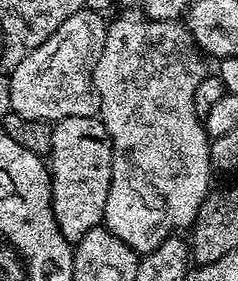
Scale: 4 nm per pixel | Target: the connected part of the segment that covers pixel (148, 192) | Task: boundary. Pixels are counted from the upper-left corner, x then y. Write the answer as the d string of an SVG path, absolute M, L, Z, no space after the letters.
M144 16L133 17L137 18L121 18L114 26L112 23L112 25L106 29L105 47L99 56L99 60L95 64L93 87L97 89L100 120L107 128L109 139L113 145L111 188L107 192L107 208L105 209L103 222L111 233L115 236L119 236L119 240L123 240L123 244L130 246L138 256L144 256L152 252L155 248L159 248L159 244L163 244L163 240L180 235L192 227L193 222L197 219L197 213L201 205L205 198L211 193L209 181L215 176L215 169L209 156L211 139L209 133L205 131L202 115L195 112L195 100L193 99L195 90L199 88L199 84L202 80L207 77L207 70L205 70L204 64L201 63L203 52L197 46L197 41L191 36L188 25L182 24L177 20L157 22L154 18Z

